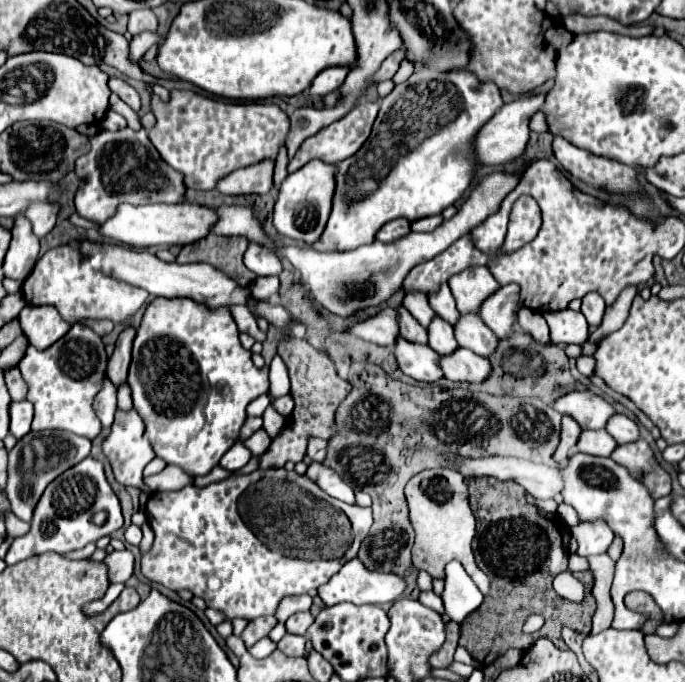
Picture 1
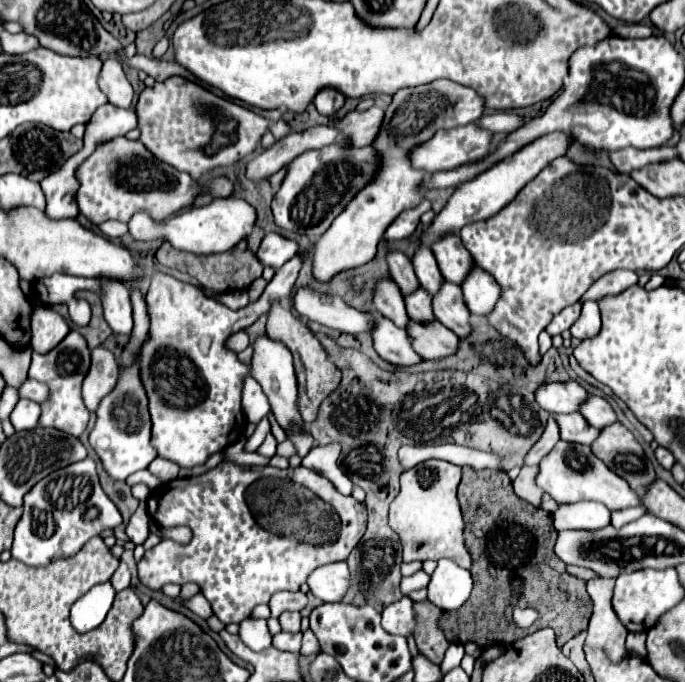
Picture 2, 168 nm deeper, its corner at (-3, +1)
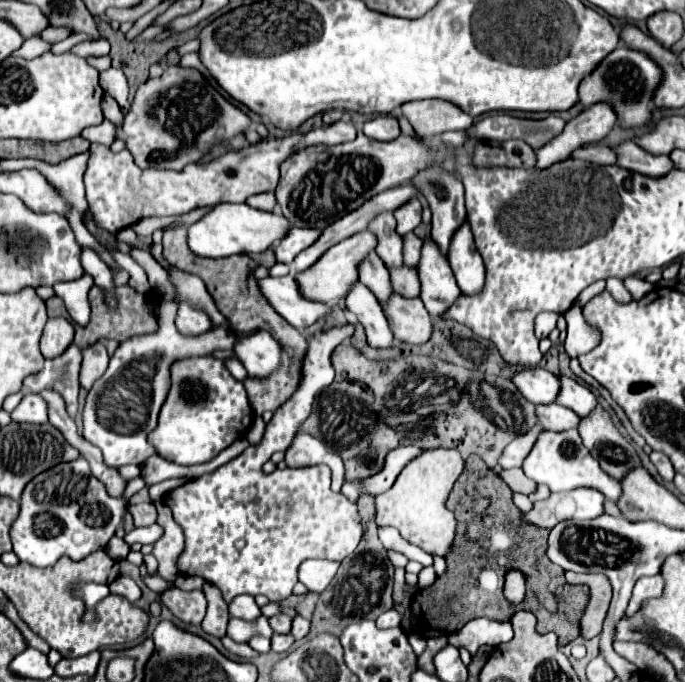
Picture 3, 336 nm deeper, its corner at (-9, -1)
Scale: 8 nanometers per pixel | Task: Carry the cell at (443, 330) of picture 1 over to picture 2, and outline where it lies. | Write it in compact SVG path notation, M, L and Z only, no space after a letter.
M422 288L416 290L414 294L404 298L408 314L412 316L414 322L418 324L430 324L436 322L436 316L432 312L432 296L428 296L428 292L424 292Z

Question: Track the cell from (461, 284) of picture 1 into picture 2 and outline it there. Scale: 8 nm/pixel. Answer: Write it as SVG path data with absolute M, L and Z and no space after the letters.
M452 236L452 240L440 240L440 244L432 248L432 252L438 260L442 276L452 284L462 286L462 282L474 268L474 258L464 248L460 236Z

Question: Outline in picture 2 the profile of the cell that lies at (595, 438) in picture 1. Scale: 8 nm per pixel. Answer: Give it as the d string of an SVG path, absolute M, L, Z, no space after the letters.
M568 414L568 416L556 416L558 424L560 424L560 436L562 440L568 442L576 442L576 444L584 444L584 446L592 446L592 442L598 438L600 430L592 428L586 418L580 414Z

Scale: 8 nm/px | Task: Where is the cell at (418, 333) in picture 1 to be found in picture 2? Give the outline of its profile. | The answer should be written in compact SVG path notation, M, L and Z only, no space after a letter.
M384 280L378 284L378 288L374 292L374 306L384 318L392 320L398 328L406 330L410 326L410 316L404 306L404 296L402 296L400 288L396 286L396 282Z

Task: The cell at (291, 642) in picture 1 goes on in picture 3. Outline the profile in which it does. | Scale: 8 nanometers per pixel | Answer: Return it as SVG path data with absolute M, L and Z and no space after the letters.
M274 634L272 636L272 650L274 652L286 652L292 646L294 638L290 638L290 634Z

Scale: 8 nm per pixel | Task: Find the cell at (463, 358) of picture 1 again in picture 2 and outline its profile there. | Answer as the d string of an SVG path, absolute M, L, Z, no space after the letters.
M412 322L412 328L408 328L408 334L412 336L414 350L424 360L436 362L436 360L454 356L460 348L460 338L440 322L432 324L432 328L424 328L422 324Z

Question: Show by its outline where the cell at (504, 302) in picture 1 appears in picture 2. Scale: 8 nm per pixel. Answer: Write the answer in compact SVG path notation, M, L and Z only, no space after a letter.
M478 266L476 272L472 272L472 276L468 276L468 280L462 284L462 292L468 310L476 316L488 316L502 296L502 288L496 284L496 280Z

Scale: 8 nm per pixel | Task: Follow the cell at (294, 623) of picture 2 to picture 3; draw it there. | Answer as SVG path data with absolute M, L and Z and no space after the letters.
M276 614L276 616L272 616L268 622L270 622L270 628L272 628L274 632L278 632L278 634L288 634L288 632L290 632L290 622L292 622L292 618L286 616L286 614Z

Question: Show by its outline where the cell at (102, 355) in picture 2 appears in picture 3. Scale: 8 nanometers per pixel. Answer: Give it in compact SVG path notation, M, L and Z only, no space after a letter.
M96 342L94 346L82 348L82 368L80 368L80 384L88 390L94 380L98 380L100 374L104 374L108 366L108 352L102 342Z

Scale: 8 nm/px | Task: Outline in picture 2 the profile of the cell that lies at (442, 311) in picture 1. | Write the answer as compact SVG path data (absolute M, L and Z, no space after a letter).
M424 248L424 252L416 252L414 254L414 272L418 276L418 282L420 286L430 294L430 296L436 296L444 284L444 276L440 274L440 268L438 268L438 262L434 258L432 252L428 252L428 248Z

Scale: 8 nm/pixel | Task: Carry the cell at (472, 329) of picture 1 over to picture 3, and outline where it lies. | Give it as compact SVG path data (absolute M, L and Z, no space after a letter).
M432 238L424 240L420 262L418 262L418 278L420 278L420 300L432 318L440 318L450 304L458 298L460 290L454 282L454 274L438 244Z

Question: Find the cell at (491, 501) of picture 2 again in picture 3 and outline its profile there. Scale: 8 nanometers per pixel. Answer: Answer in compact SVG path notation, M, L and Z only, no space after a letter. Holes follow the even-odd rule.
M470 456L464 464L464 472L458 478L458 482L454 484L448 500L446 500L448 510L452 510L456 514L458 526L456 526L456 536L454 536L454 544L448 550L448 554L444 556L446 560L446 574L438 576L436 582L430 588L418 590L412 596L412 632L420 634L422 638L434 638L434 636L442 636L442 634L452 634L456 630L460 630L466 622L474 620L474 618L490 618L490 620L510 620L510 616L518 610L530 610L534 614L538 614L538 632L556 632L558 642L564 646L572 640L578 638L578 618L582 616L582 610L586 608L586 598L588 598L588 586L568 586L568 582L564 580L564 570L556 564L552 564L546 558L546 528L536 528L536 526L526 526L526 522L522 522L518 518L520 510L514 506L512 502L512 490L500 480L498 474L494 474L478 456ZM484 570L494 570L500 578L496 592L492 590L482 590L480 588L480 574ZM508 570L520 570L526 576L526 598L520 604L510 604L504 594L502 594L502 582ZM540 588L548 588L558 602L558 610L554 612L554 616L538 602L536 592Z

